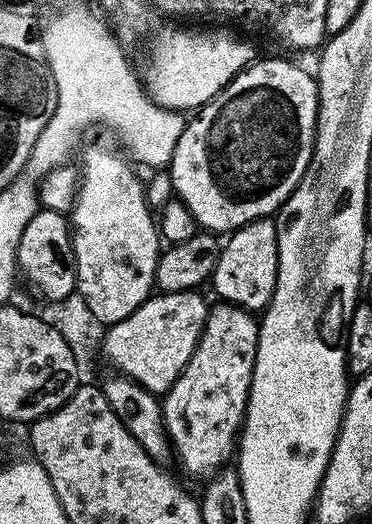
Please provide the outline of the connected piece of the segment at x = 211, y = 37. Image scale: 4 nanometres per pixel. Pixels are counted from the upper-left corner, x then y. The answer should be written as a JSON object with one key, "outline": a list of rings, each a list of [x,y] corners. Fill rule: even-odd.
{"outline":[[[219,25],[204,26],[207,27],[204,31],[195,27],[188,31],[183,27],[166,27],[153,35],[155,44],[147,61],[147,79],[145,75],[145,90],[150,102],[160,103],[160,108],[187,113],[202,107],[256,58],[254,49],[245,40],[238,39],[231,32],[234,30]]]}

